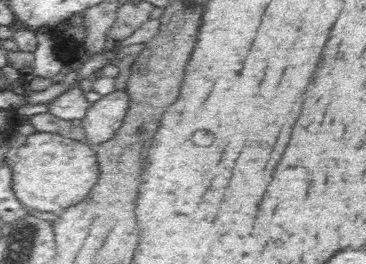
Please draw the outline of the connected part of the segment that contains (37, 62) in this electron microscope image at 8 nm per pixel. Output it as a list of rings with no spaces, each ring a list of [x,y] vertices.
[[[46,30],[34,32],[38,38],[38,46],[33,52],[32,73],[43,78],[53,78],[62,70],[64,61],[54,52],[54,36]]]

